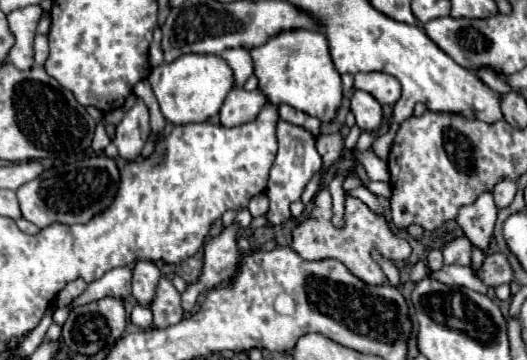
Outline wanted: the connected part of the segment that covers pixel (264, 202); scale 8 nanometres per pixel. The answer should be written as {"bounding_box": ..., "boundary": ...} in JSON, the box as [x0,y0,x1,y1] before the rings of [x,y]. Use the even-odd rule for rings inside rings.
{"bounding_box":[248,194,268,218],"boundary":[[[258,194],[256,198],[250,200],[248,204],[248,210],[250,214],[256,218],[256,216],[264,216],[268,212],[268,196],[266,194]]]}

